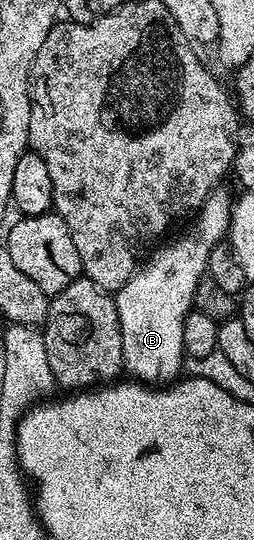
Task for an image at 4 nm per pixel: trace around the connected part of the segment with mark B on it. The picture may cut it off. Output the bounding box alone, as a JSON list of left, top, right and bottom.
[113,186,232,386]

